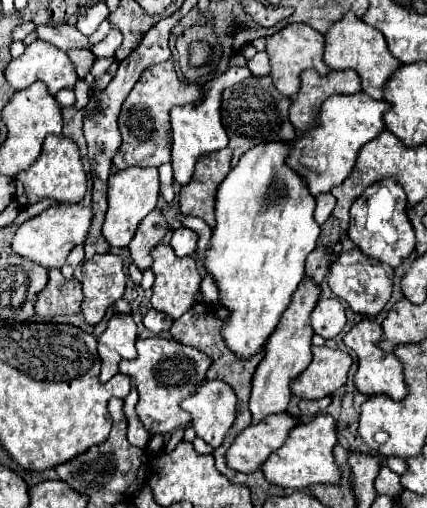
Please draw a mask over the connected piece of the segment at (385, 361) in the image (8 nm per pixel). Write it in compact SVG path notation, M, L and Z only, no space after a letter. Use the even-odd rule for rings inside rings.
M363 319L361 323L353 325L353 329L343 337L345 345L351 347L357 353L359 359L359 369L355 373L355 387L371 397L371 395L389 395L391 399L403 399L407 395L407 385L403 379L403 365L393 353L385 353L379 349L379 341L383 337L383 327L375 321Z

